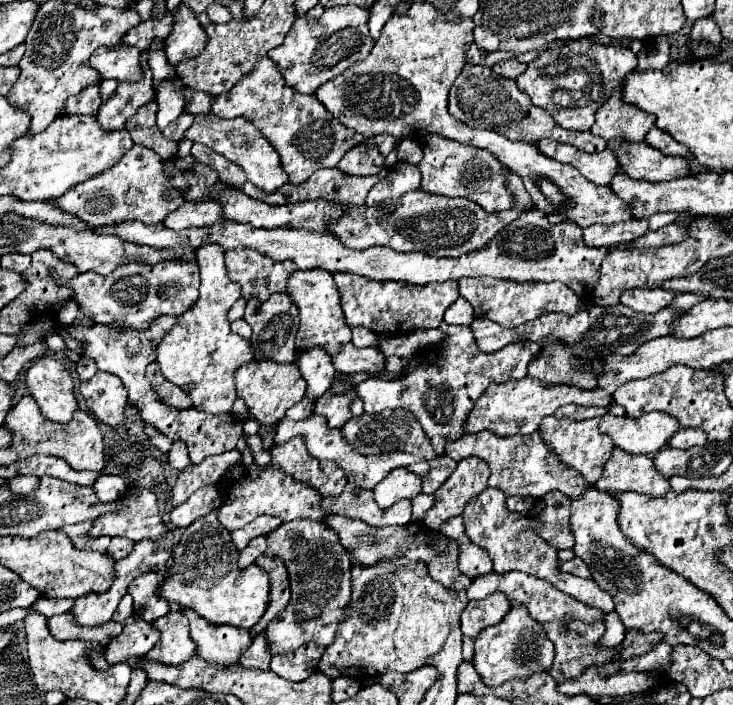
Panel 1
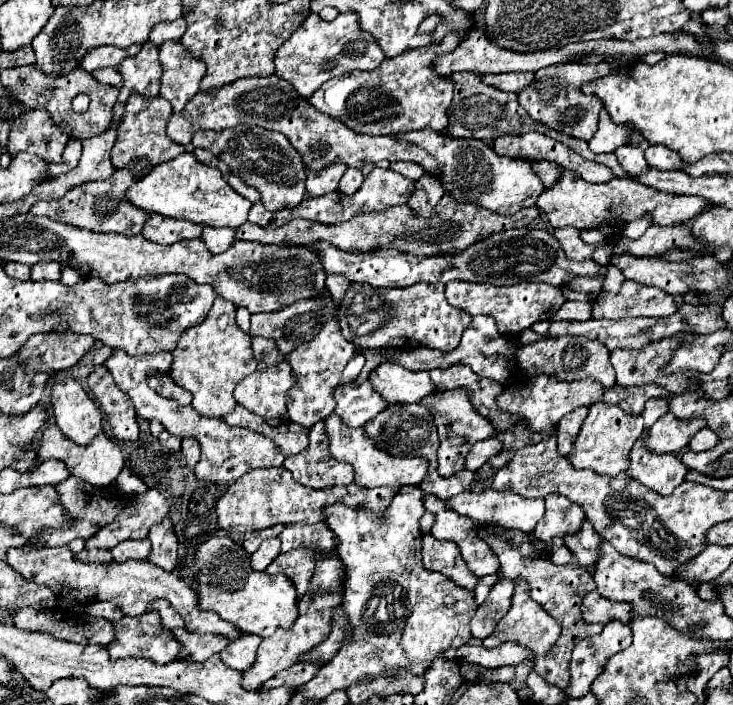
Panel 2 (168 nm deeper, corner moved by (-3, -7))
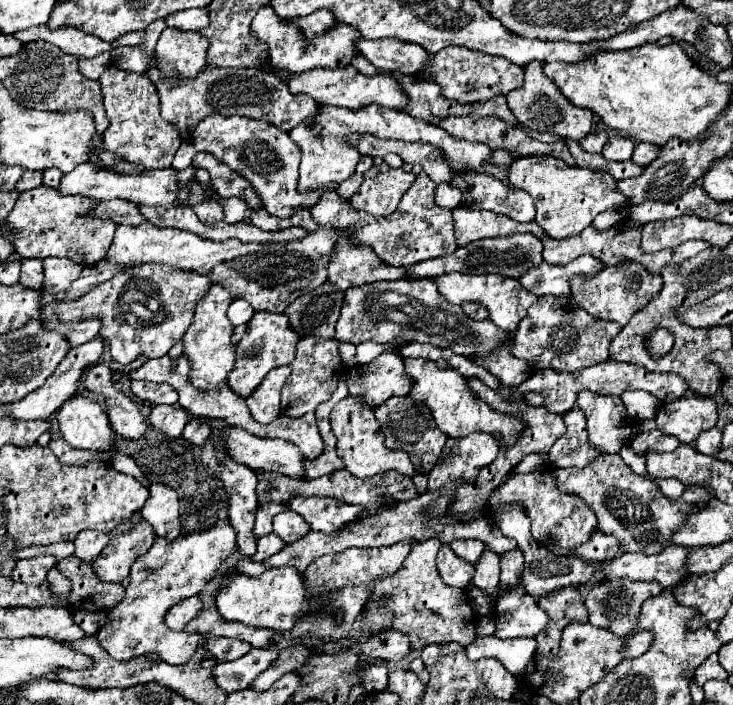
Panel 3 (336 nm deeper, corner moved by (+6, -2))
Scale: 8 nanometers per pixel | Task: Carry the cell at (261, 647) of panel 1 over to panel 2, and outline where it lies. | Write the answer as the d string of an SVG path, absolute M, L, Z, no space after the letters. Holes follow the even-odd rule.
M245 634L241 638L237 638L237 642L231 642L223 652L221 652L221 660L233 668L233 670L247 670L251 668L251 664L255 662L255 654L259 648L261 638L259 636L251 636Z

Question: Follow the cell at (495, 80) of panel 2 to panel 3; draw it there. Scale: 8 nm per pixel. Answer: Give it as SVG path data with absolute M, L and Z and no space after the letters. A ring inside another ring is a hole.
M444 47L436 55L432 55L432 65L424 69L424 73L416 75L424 81L436 81L442 87L444 97L468 103L468 101L486 101L496 95L506 95L512 89L522 85L522 67L512 65L512 61L496 55L488 55L482 51L472 51L468 47Z

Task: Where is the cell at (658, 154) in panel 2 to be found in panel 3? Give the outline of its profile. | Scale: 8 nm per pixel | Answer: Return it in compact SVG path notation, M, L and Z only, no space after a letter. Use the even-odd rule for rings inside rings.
M638 143L638 145L634 147L632 161L634 161L636 165L640 165L640 167L646 167L646 165L650 165L658 155L660 155L660 147L656 147L656 145L652 145L652 143Z

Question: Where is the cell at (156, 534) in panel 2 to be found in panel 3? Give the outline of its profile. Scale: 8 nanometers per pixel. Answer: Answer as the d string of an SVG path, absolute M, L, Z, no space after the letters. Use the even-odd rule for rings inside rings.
M152 483L150 497L142 507L142 519L152 525L158 537L172 541L182 533L178 507L180 507L180 499L170 487Z

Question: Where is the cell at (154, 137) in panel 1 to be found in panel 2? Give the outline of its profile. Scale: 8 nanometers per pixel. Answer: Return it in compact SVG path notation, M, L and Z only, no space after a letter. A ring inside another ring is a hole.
M131 94L125 104L123 118L117 124L117 140L111 150L111 164L115 168L129 168L135 178L143 178L157 164L173 160L181 152L185 152L185 148L181 144L173 142L167 136L167 120L171 114L173 114L173 110L169 106L169 102L165 102L165 98L161 98L161 96L141 98L139 94Z

